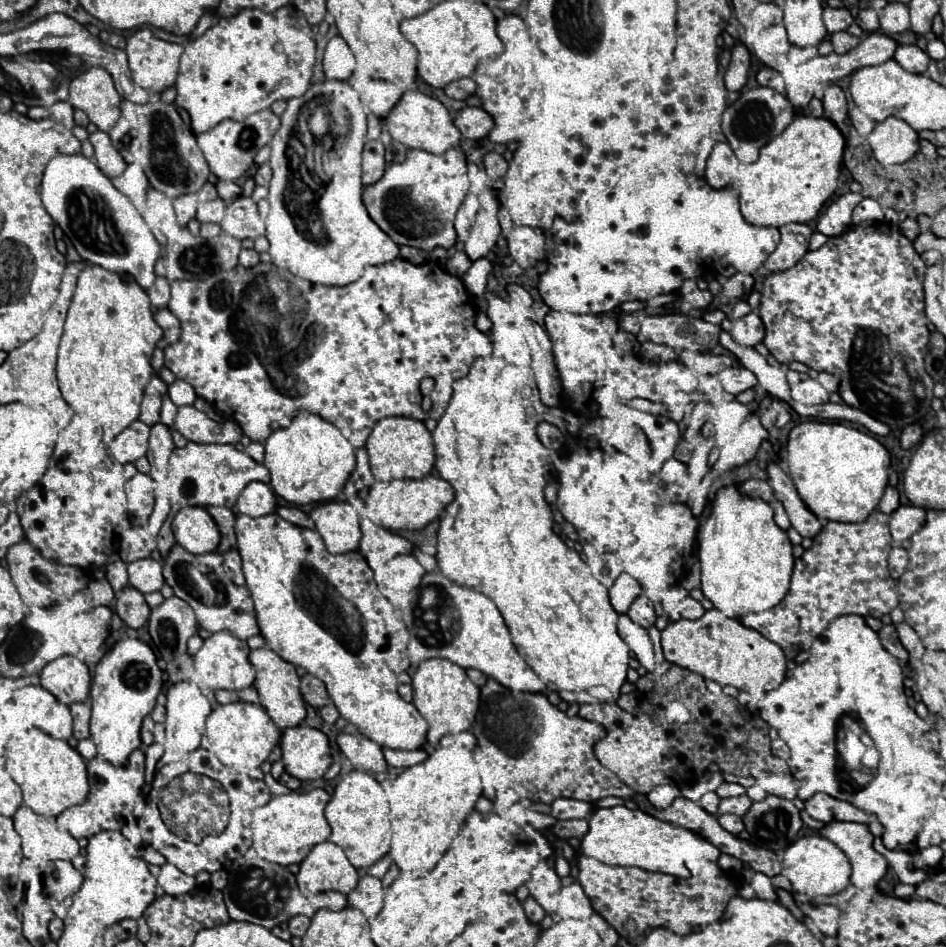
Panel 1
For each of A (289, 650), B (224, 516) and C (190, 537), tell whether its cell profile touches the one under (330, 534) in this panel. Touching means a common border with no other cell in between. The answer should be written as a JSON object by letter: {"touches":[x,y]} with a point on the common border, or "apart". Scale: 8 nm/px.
{"A":{"touches":[329,550]},"B":"apart","C":"apart"}

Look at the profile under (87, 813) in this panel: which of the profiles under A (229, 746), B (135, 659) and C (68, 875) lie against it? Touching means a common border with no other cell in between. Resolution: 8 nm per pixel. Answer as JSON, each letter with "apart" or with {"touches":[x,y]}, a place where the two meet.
{"A":"apart","B":{"touches":[122,763]},"C":"apart"}

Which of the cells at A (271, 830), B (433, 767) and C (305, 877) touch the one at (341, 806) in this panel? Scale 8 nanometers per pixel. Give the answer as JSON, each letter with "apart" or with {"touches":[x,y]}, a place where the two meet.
{"A":{"touches":[325,816]},"B":{"touches":[388,819]},"C":{"touches":[344,852]}}

